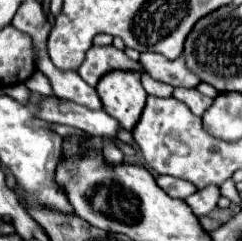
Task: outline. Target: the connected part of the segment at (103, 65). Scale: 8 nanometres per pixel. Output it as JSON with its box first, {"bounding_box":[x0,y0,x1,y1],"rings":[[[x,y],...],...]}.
{"bounding_box":[78,45,142,87],"rings":[[[104,45],[104,47],[90,47],[86,53],[86,61],[82,63],[82,67],[78,69],[78,75],[90,83],[92,87],[96,87],[98,79],[112,71],[112,69],[132,69],[132,71],[142,71],[142,67],[128,59],[124,51],[116,49],[114,45]]]}

